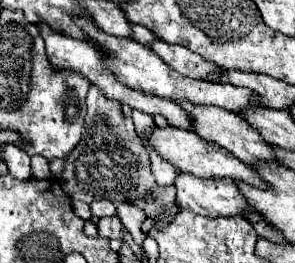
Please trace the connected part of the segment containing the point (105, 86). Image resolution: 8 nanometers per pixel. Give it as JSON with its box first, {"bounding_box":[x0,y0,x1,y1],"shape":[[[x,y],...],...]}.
{"bounding_box":[36,23,192,129],"shape":[[[36,23],[38,29],[40,29],[40,35],[46,43],[46,55],[48,55],[48,61],[52,65],[52,69],[64,69],[64,71],[76,71],[78,75],[84,75],[90,85],[96,85],[102,95],[106,95],[108,99],[116,99],[124,105],[130,105],[132,109],[138,109],[138,111],[144,111],[144,113],[150,113],[150,115],[164,115],[168,123],[172,123],[172,127],[184,127],[184,129],[192,129],[192,121],[188,119],[188,115],[174,103],[174,101],[168,101],[168,99],[160,99],[156,95],[144,95],[142,91],[136,91],[136,89],[130,89],[130,87],[124,87],[122,83],[118,83],[118,79],[102,65],[102,59],[100,59],[100,53],[96,51],[96,47],[92,47],[88,41],[82,41],[82,39],[74,39],[70,35],[64,35],[64,33],[56,33],[52,31],[46,23]]]}

